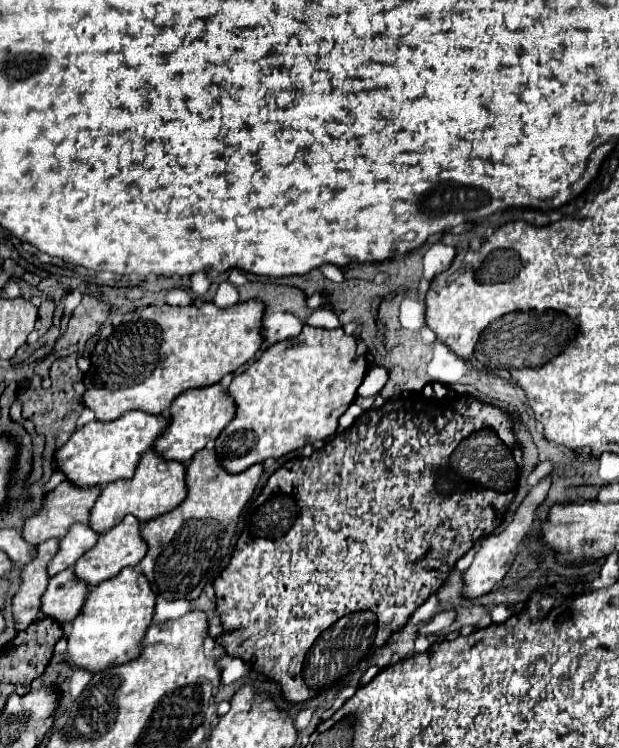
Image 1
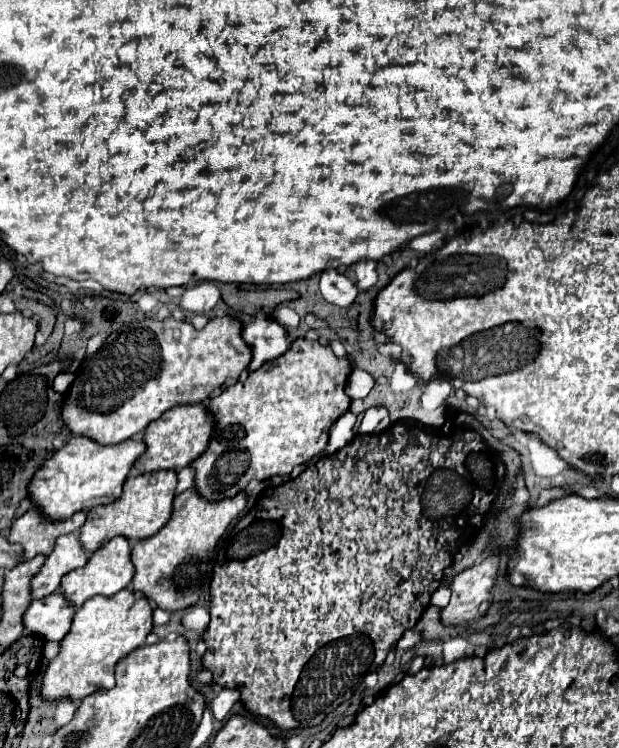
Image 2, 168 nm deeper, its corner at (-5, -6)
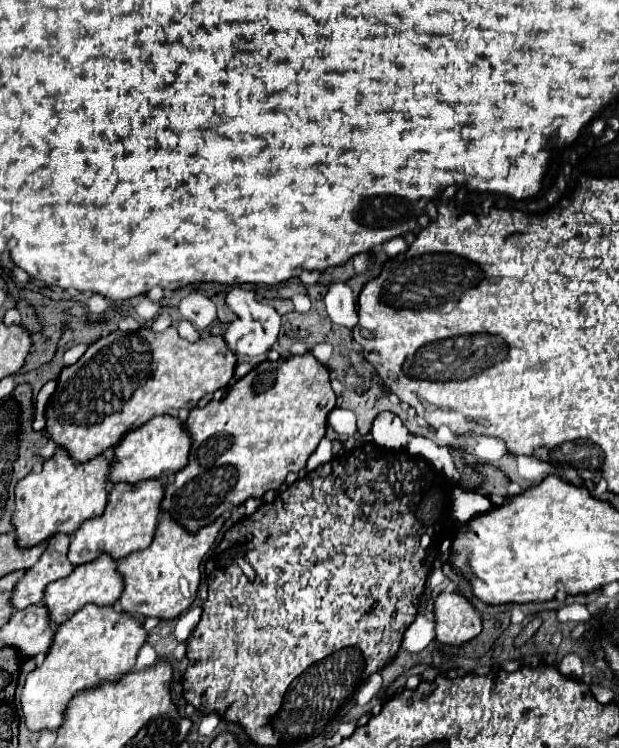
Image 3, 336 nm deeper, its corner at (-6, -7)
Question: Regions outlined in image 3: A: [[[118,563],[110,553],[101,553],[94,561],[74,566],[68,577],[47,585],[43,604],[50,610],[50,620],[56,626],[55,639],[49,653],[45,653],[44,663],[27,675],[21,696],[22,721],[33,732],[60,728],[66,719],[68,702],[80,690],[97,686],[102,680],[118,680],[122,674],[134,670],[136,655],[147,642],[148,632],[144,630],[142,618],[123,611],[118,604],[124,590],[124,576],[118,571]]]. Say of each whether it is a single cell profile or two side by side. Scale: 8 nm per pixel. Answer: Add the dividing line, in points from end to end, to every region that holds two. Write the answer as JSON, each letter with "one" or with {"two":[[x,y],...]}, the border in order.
{"A":{"two":[[117,603],[100,605],[90,602],[56,627]]}}

